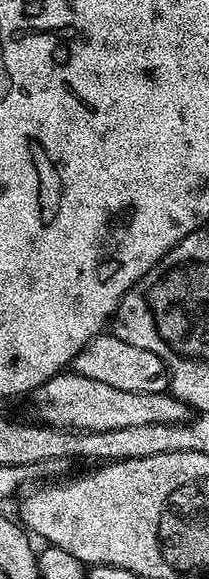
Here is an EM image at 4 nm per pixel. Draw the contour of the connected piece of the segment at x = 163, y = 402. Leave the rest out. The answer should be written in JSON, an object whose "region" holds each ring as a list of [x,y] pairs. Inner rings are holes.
{"region":[[[62,372],[44,382],[32,395],[31,401],[41,417],[38,419],[44,425],[60,430],[111,432],[111,428],[132,428],[139,424],[179,424],[191,418],[187,403],[179,401],[171,392],[123,392],[107,384],[101,386],[99,380],[87,380],[87,376],[72,372]]]}

